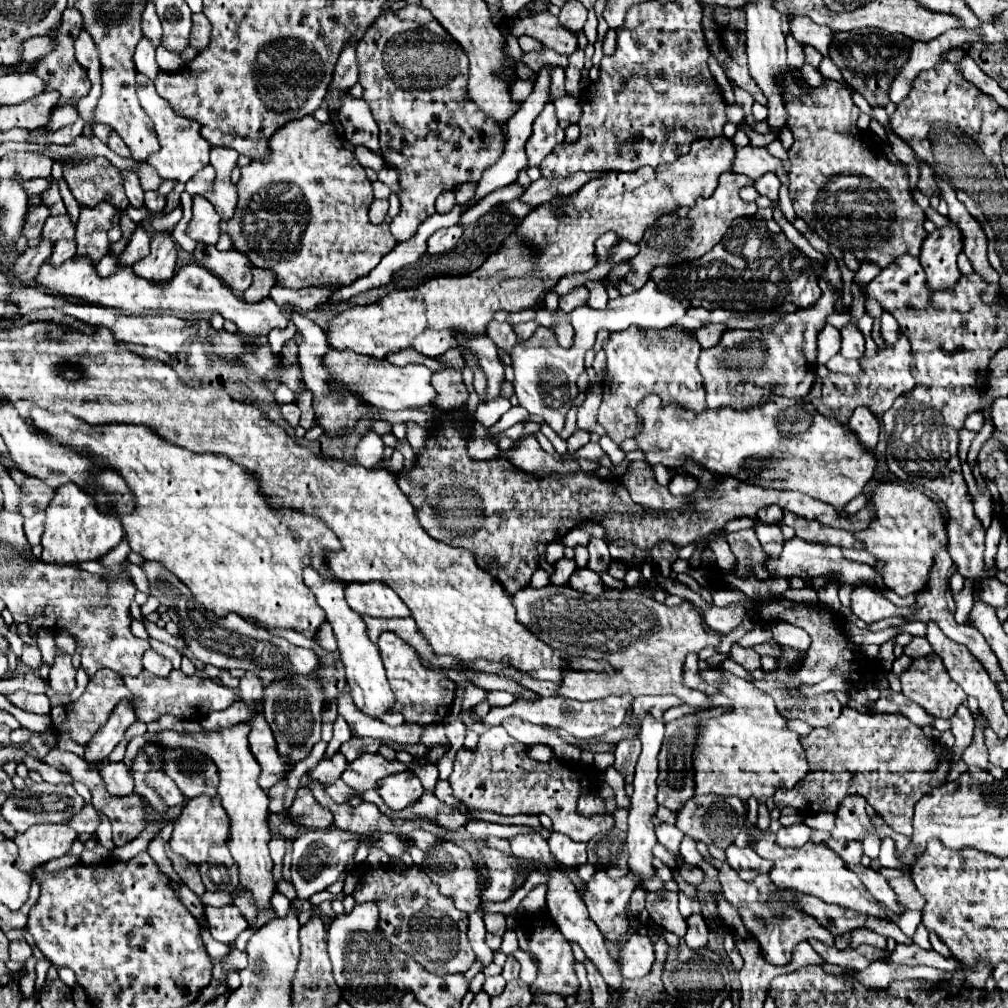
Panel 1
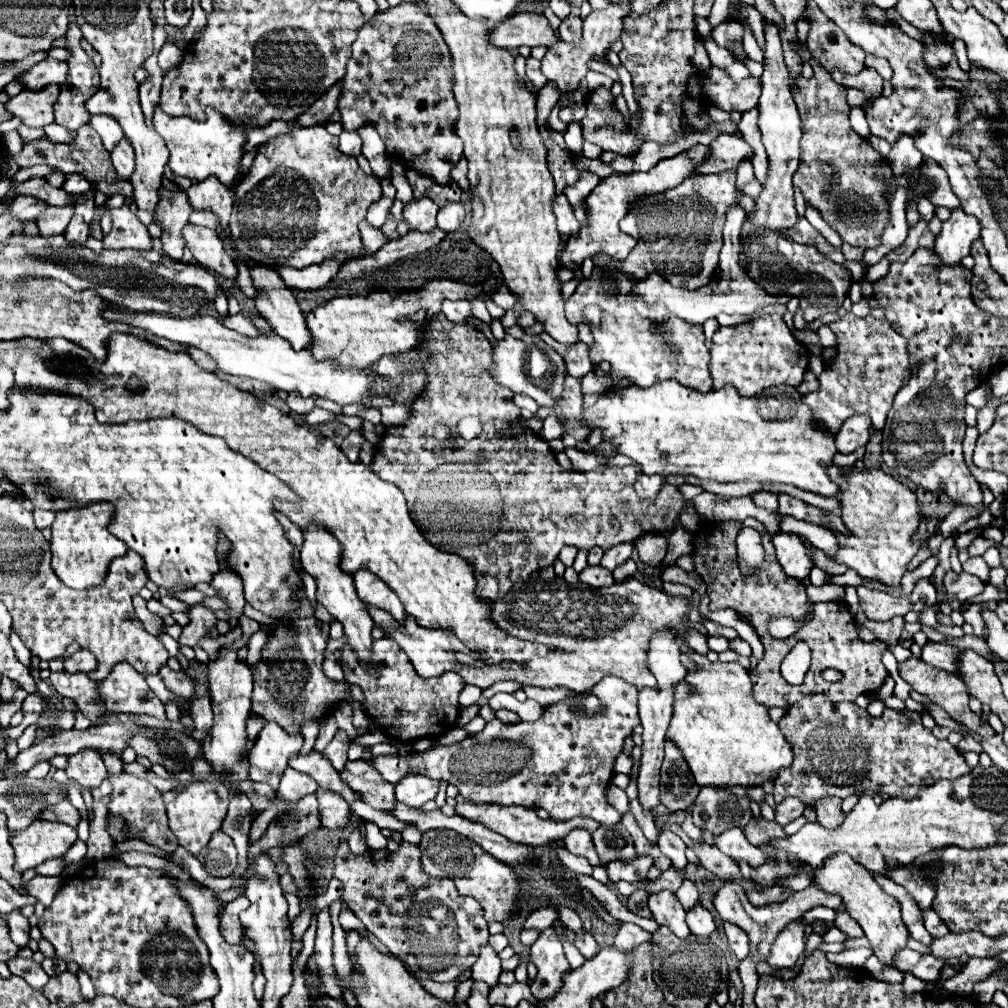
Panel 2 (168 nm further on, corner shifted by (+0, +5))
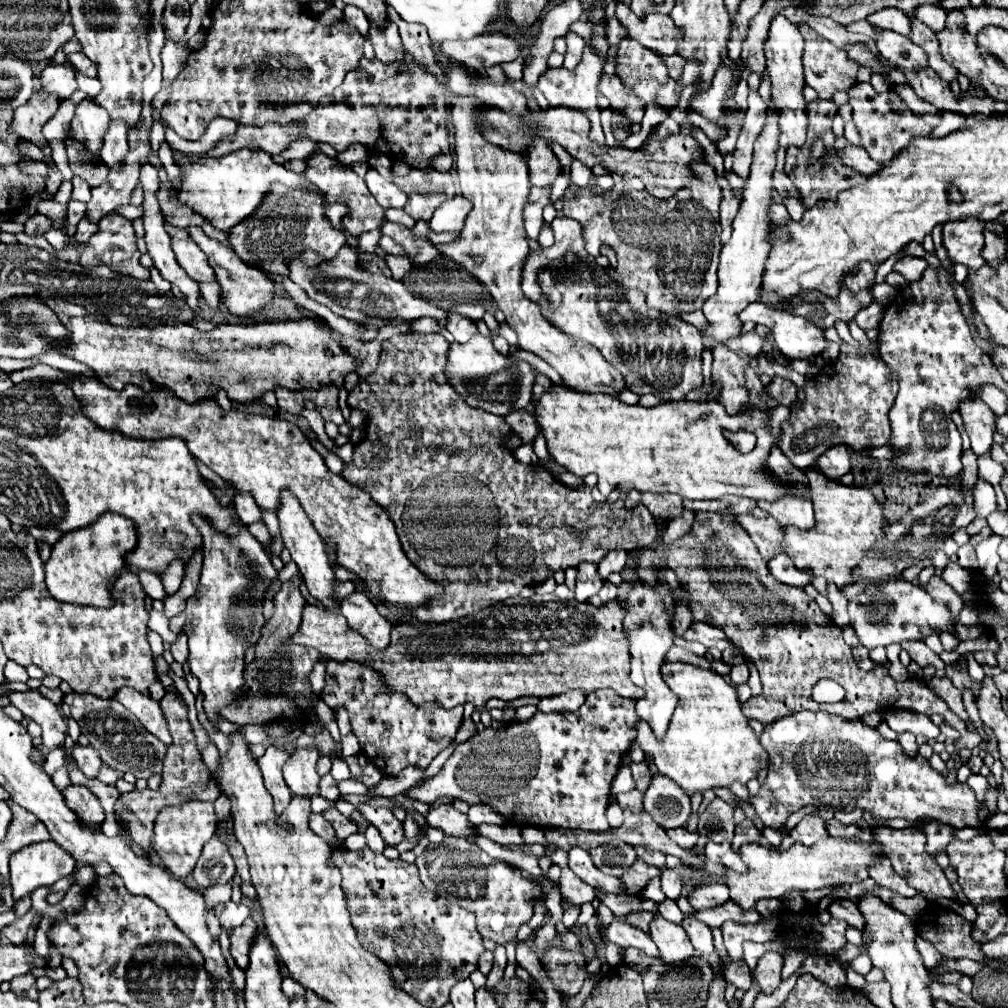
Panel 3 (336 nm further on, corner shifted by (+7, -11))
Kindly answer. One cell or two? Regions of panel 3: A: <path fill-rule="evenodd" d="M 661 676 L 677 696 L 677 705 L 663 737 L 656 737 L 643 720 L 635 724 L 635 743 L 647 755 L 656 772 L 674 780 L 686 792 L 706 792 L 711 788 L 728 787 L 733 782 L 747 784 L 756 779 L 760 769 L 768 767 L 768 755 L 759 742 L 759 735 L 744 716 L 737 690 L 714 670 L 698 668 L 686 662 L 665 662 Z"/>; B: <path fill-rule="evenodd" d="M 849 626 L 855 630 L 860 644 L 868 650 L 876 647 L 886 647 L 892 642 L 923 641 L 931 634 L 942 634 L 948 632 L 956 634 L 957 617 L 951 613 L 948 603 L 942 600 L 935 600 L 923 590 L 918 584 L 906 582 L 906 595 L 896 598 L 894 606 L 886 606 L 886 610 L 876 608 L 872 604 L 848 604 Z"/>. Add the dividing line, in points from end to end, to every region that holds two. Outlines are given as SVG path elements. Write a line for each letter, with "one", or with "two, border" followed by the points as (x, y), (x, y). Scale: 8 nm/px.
A: one
B: one

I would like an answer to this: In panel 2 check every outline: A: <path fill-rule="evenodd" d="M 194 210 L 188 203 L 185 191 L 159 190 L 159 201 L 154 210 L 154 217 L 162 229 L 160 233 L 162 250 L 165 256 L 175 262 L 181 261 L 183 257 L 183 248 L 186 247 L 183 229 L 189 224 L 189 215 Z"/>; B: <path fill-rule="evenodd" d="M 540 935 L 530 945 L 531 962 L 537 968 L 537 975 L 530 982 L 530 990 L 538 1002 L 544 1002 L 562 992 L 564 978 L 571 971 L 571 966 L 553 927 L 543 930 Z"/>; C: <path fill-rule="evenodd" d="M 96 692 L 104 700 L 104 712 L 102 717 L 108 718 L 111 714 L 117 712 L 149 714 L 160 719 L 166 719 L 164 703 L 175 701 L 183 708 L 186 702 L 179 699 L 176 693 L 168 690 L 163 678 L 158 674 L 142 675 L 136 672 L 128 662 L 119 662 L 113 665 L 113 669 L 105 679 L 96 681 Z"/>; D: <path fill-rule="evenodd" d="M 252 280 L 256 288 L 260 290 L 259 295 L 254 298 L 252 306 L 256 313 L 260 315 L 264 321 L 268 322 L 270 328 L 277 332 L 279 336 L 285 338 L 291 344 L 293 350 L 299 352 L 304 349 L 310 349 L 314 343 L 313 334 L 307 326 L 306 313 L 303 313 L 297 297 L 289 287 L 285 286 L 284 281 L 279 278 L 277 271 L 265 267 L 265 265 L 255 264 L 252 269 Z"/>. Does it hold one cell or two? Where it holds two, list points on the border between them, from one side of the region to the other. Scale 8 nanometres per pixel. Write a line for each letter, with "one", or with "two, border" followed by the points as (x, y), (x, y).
A: one
B: one
C: two, border (144, 675), (146, 685), (164, 702)
D: one

